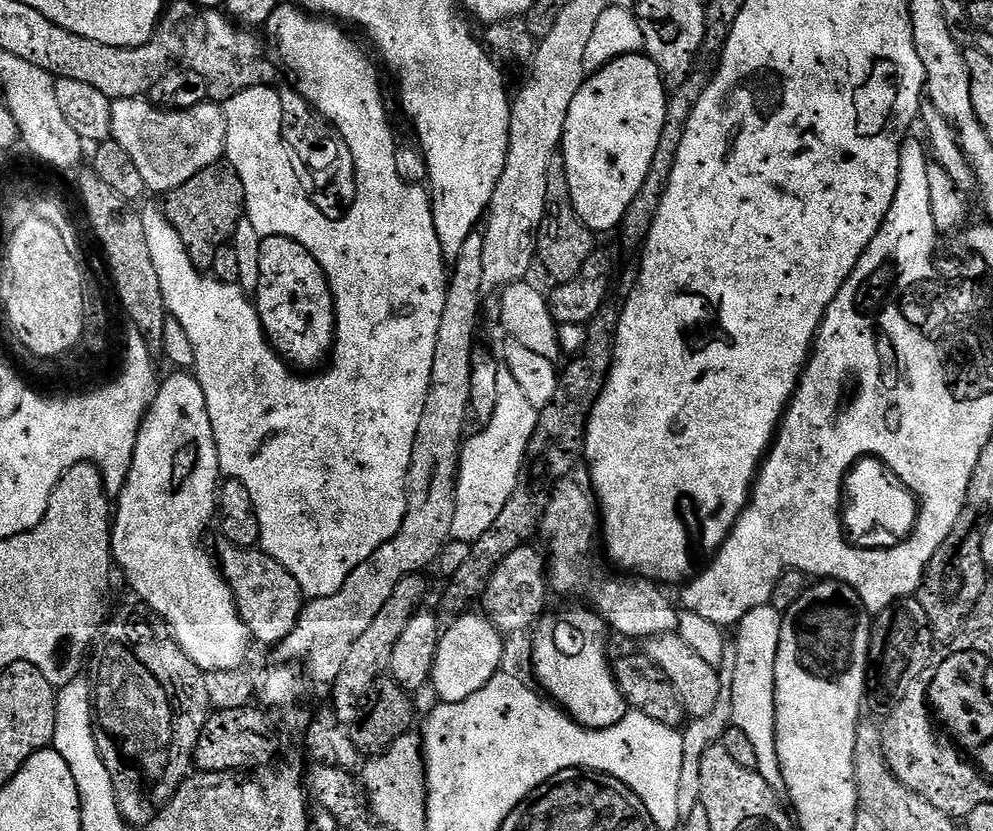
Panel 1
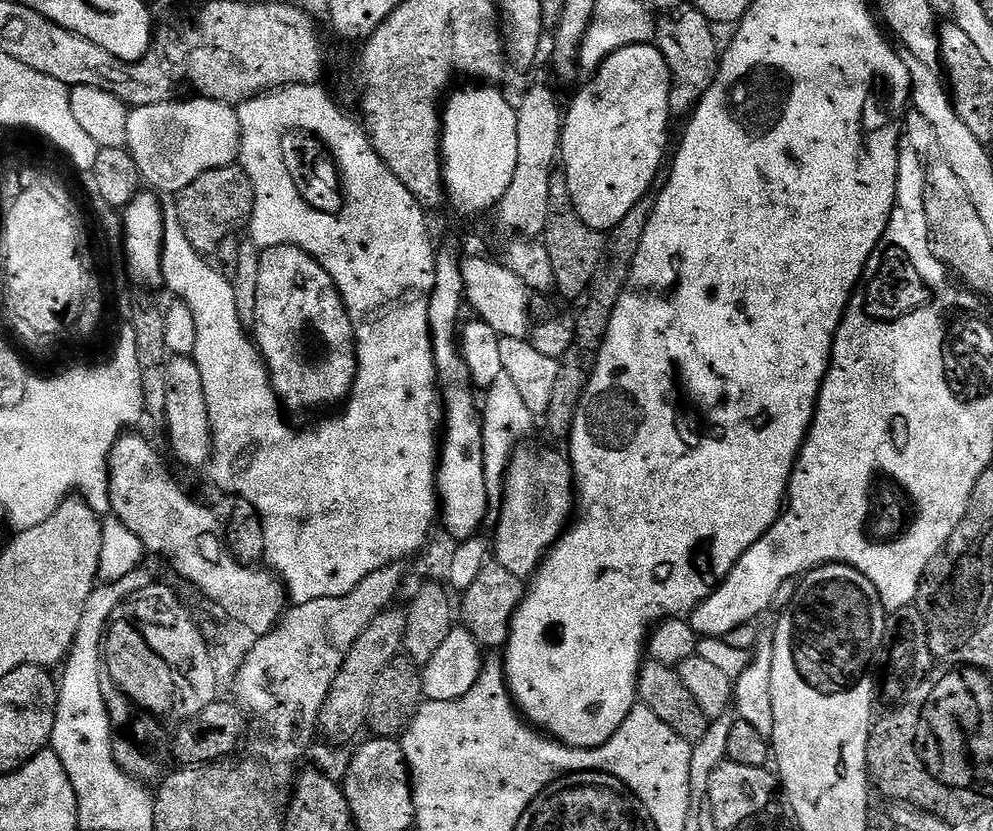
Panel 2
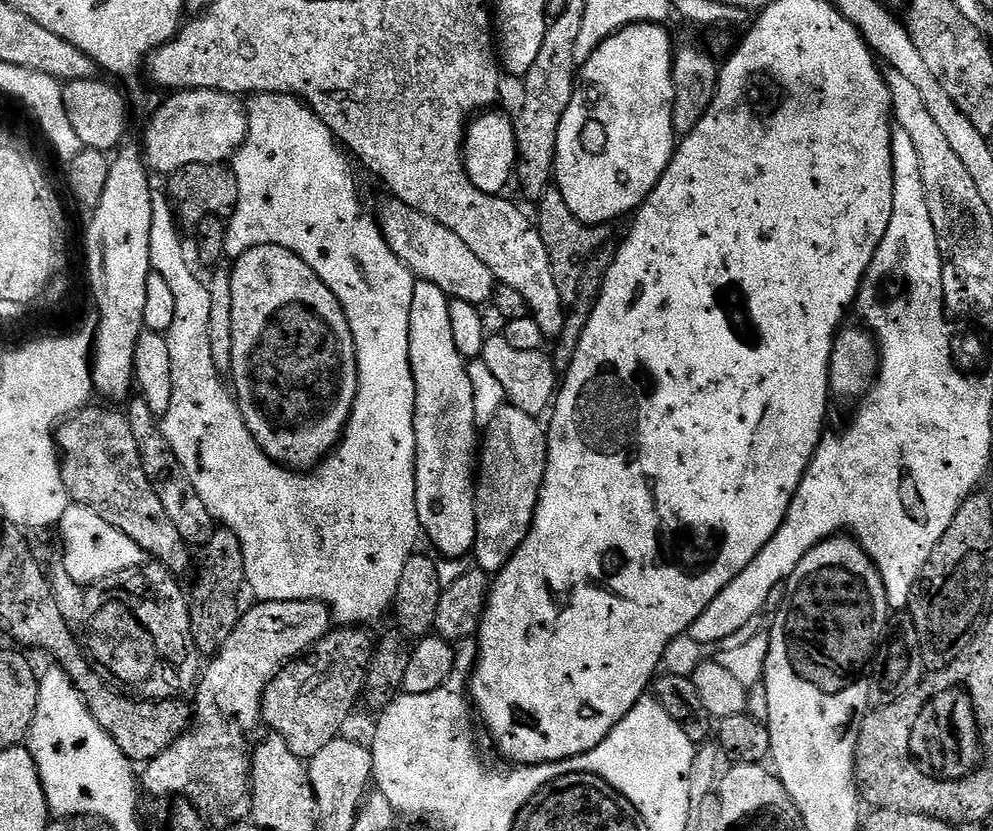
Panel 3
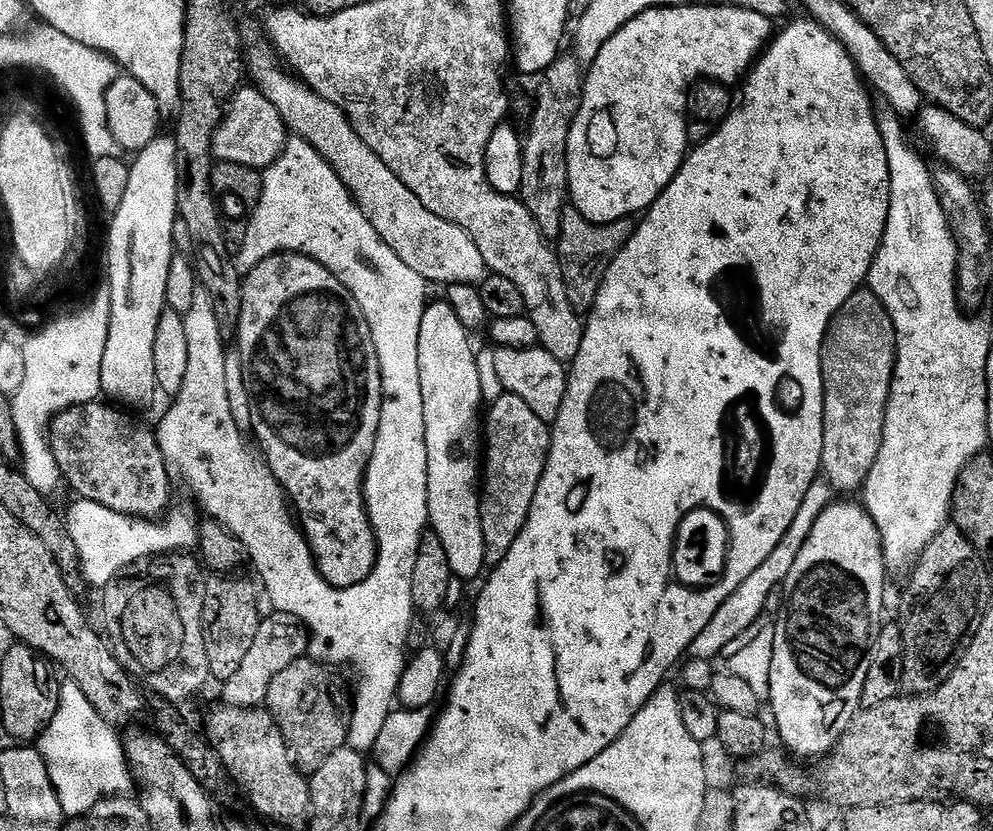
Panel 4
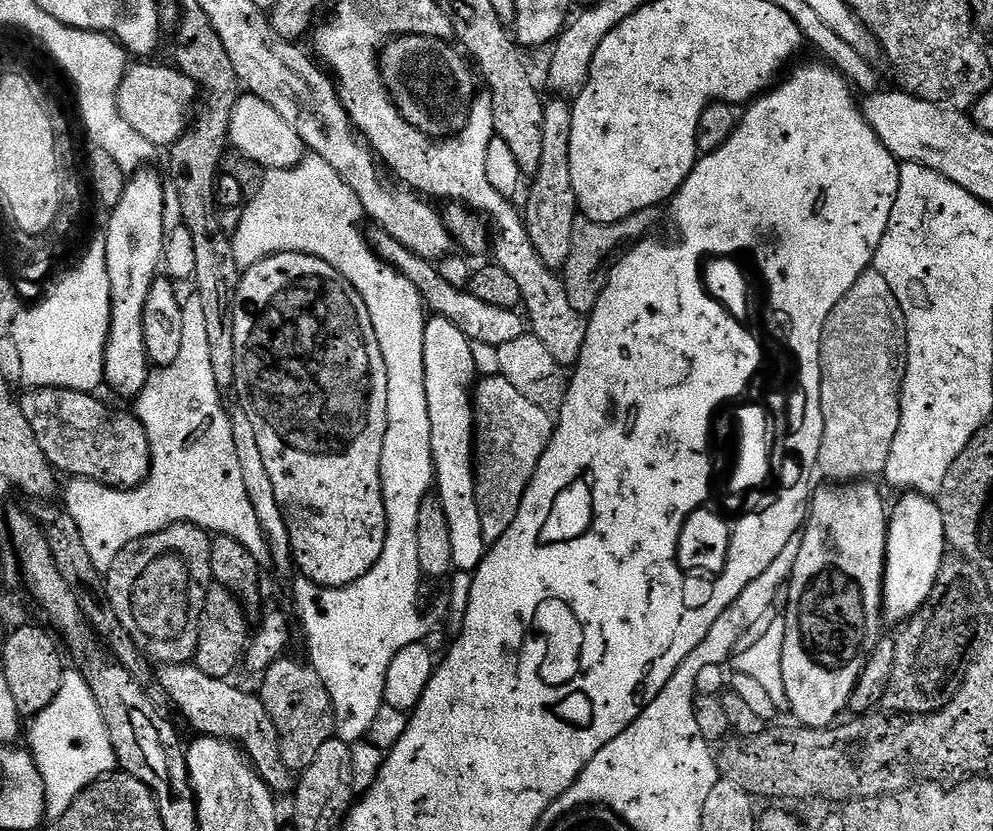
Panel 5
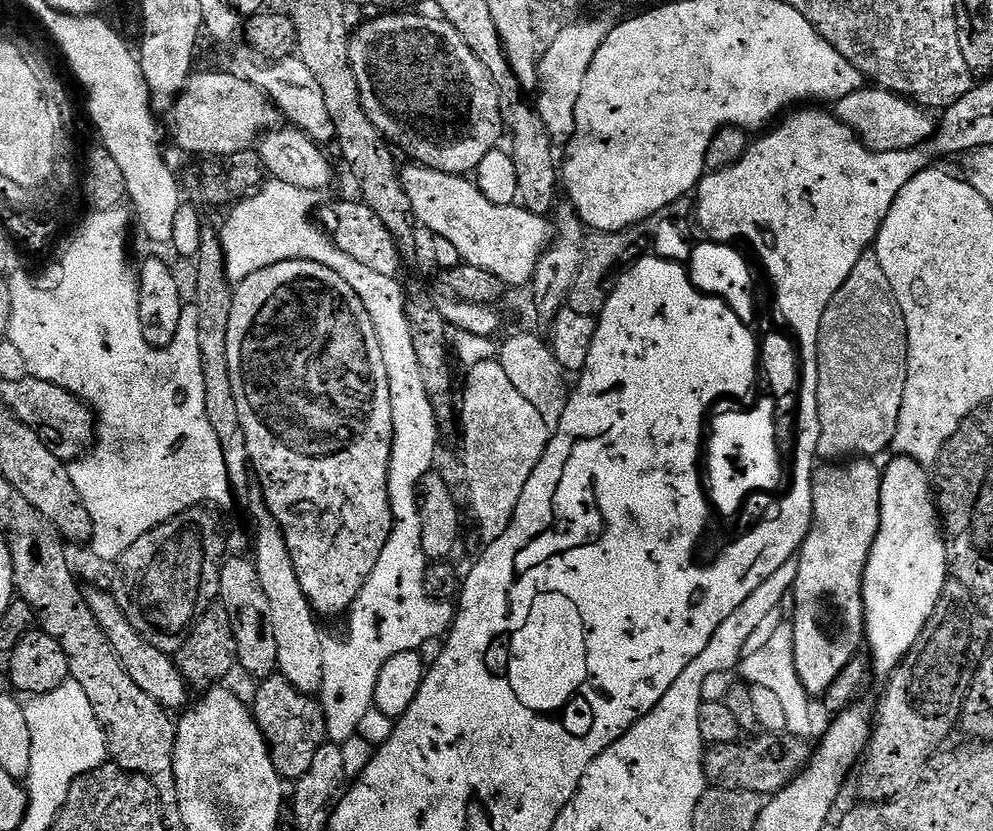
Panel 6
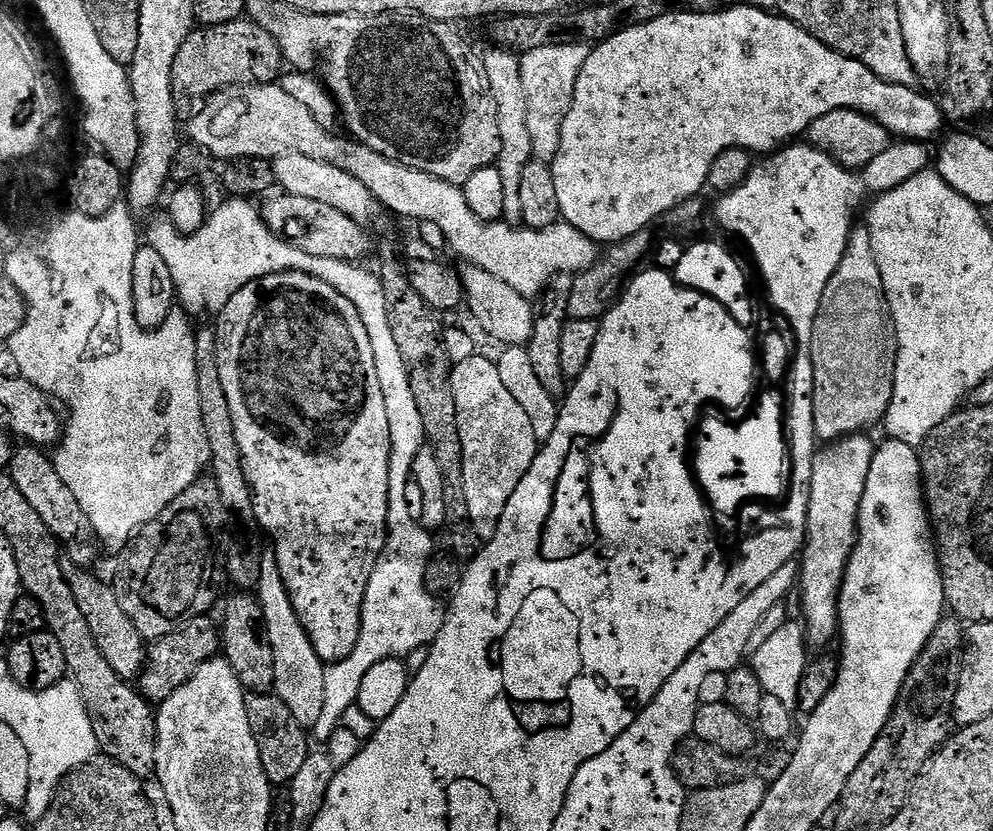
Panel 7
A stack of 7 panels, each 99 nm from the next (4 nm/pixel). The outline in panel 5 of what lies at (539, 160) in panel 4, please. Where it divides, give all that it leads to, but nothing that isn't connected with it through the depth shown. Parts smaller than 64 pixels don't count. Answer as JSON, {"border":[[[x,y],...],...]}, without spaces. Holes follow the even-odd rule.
{"border":[[[564,98],[549,99],[544,105],[542,118],[542,162],[531,177],[532,189],[528,192],[528,205],[522,208],[524,225],[530,234],[538,258],[548,268],[563,269],[570,258],[570,246],[574,239],[574,222],[578,218],[574,182],[570,182],[570,130],[572,129],[572,104]]]}

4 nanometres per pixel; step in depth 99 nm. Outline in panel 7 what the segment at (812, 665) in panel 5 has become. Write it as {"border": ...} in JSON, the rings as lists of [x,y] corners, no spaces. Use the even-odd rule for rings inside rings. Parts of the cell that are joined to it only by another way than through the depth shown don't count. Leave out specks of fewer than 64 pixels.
{"border":[[[857,434],[844,436],[831,443],[825,443],[823,447],[816,453],[816,461],[814,462],[814,470],[812,471],[812,502],[808,506],[808,539],[802,549],[802,563],[800,566],[800,583],[798,585],[799,591],[804,591],[804,616],[802,615],[803,623],[806,625],[808,639],[813,645],[828,644],[832,639],[837,639],[838,633],[842,628],[842,621],[840,619],[840,594],[844,586],[844,575],[848,570],[848,560],[852,557],[852,552],[856,549],[856,539],[858,537],[858,521],[860,518],[860,499],[864,496],[866,484],[868,482],[868,475],[870,468],[876,457],[876,450],[878,447],[877,441],[872,441],[868,434]]]}

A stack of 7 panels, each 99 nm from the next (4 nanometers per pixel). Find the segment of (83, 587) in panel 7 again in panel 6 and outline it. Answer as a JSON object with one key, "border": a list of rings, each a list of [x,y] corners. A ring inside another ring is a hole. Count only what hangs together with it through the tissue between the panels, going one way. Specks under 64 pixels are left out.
{"border":[[[85,587],[83,594],[102,634],[106,634],[110,646],[118,654],[126,674],[134,678],[134,686],[138,686],[138,690],[146,690],[146,694],[150,694],[150,698],[154,698],[165,710],[180,707],[183,709],[189,703],[190,685],[177,668],[175,659],[141,636],[138,630],[134,630],[134,626],[130,626],[126,614],[122,614],[122,606],[118,606],[116,597],[111,591],[103,592],[100,588]]]}

